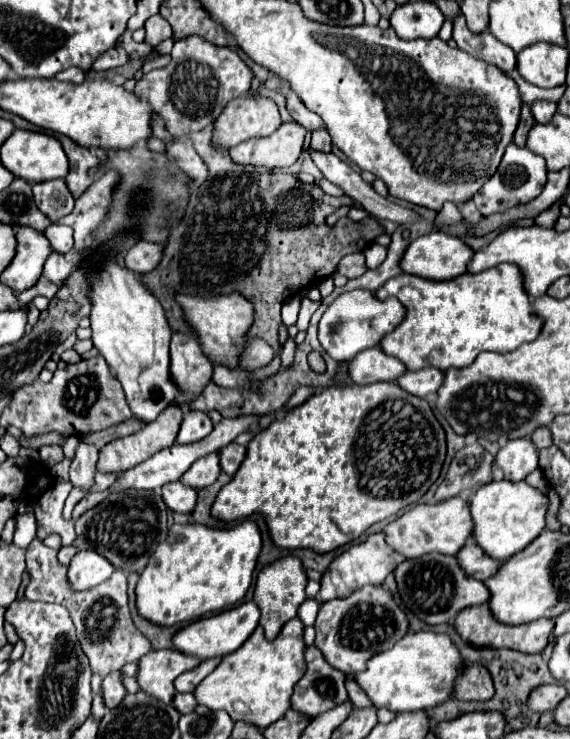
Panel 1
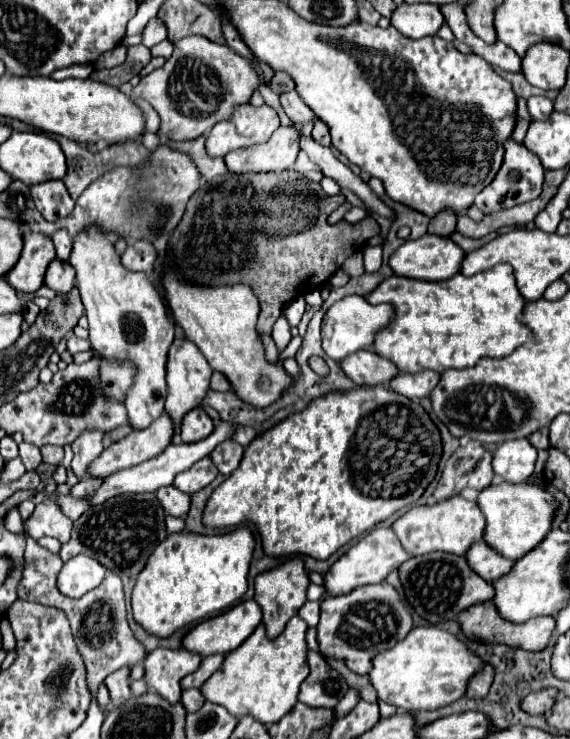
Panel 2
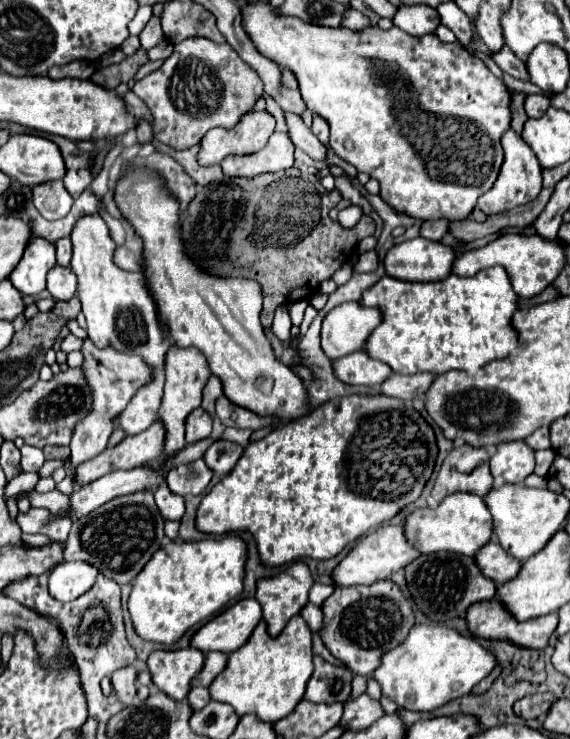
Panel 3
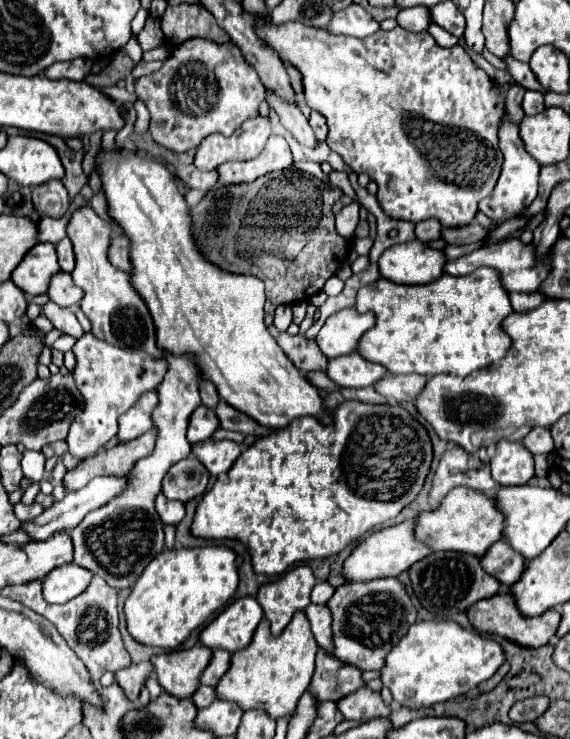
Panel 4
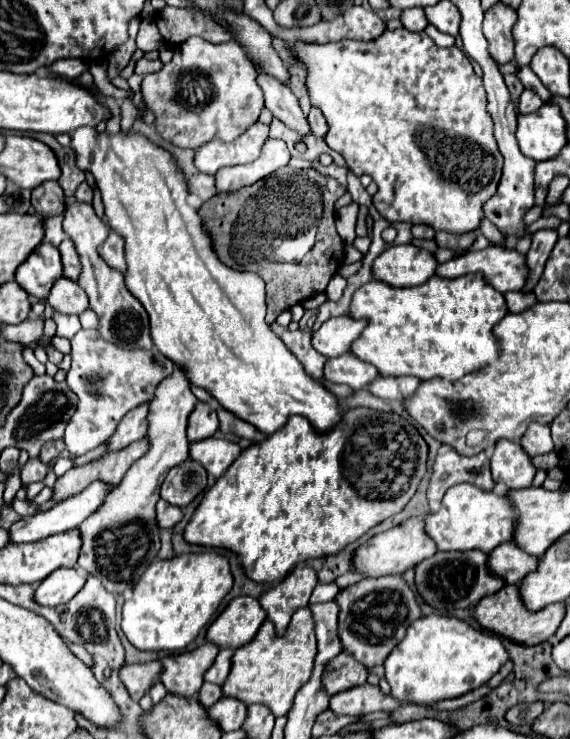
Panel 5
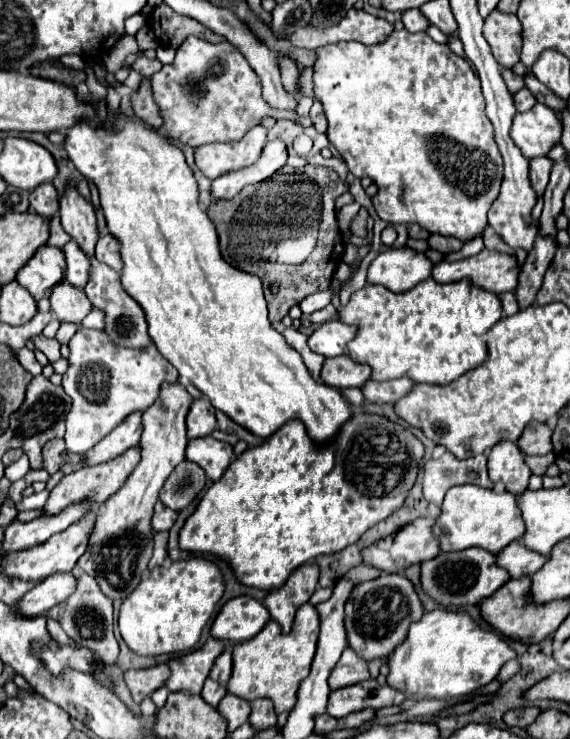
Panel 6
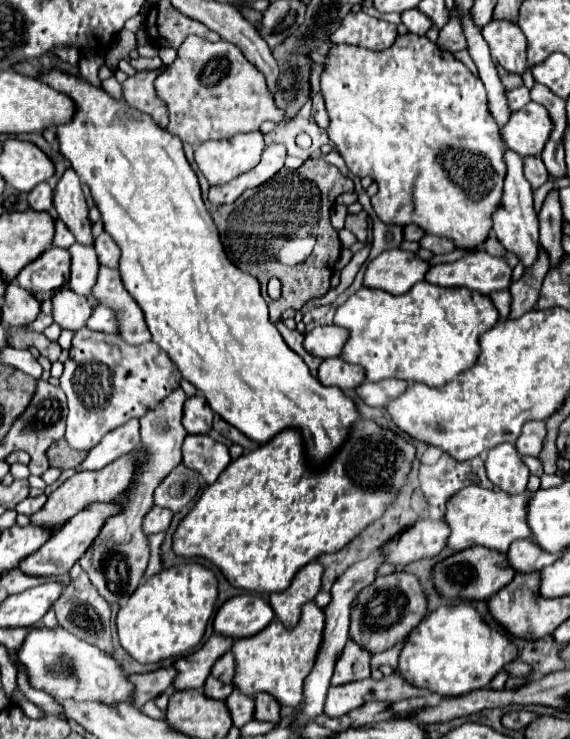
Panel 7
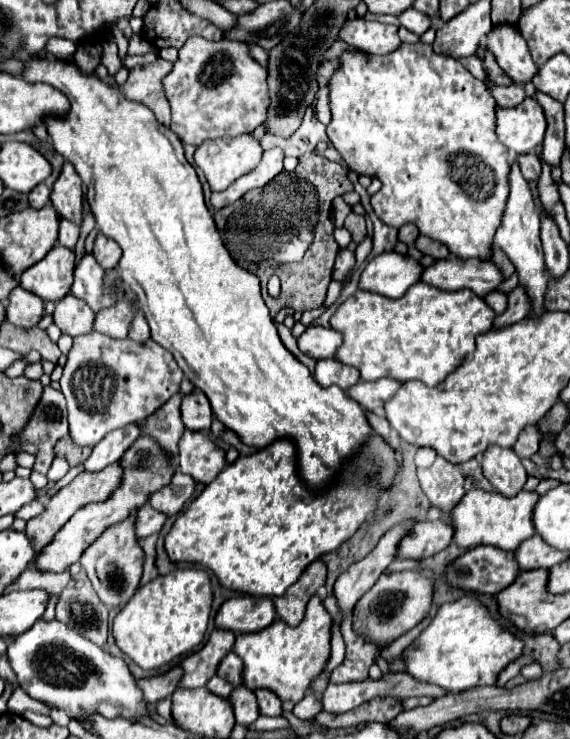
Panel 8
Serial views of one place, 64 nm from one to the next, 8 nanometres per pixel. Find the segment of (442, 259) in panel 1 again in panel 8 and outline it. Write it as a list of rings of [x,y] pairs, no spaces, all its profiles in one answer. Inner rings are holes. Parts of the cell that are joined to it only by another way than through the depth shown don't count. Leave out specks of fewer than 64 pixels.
[[[384,252],[366,264],[358,288],[386,298],[400,298],[420,276],[422,266],[414,258],[398,252]]]

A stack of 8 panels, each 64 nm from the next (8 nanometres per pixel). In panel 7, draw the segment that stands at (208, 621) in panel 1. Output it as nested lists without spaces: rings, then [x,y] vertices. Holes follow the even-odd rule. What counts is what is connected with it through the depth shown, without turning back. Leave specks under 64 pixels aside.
[[[240,594],[222,604],[214,616],[214,630],[230,638],[246,638],[266,628],[274,618],[268,600],[252,594]]]

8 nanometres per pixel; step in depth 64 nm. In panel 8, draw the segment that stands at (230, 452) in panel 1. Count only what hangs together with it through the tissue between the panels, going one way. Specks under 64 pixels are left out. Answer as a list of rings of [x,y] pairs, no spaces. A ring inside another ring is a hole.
[[[186,430],[178,444],[178,468],[196,482],[210,484],[226,466],[220,450],[204,432]]]

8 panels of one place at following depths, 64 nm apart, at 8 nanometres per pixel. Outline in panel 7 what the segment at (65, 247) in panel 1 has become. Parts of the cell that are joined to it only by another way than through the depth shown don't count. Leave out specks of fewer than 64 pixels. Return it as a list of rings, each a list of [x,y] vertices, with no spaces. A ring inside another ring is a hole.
[[[74,244],[68,248],[72,254],[72,268],[70,268],[70,290],[90,298],[92,306],[98,306],[96,298],[92,298],[92,288],[98,278],[98,260],[92,246]]]

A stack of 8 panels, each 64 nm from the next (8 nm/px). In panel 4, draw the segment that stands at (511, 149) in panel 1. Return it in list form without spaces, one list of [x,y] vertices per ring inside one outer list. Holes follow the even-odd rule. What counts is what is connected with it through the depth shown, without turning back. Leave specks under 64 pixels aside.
[[[508,114],[502,116],[500,128],[498,128],[498,140],[500,140],[500,150],[504,154],[502,174],[498,178],[494,192],[480,202],[480,212],[484,212],[496,224],[502,224],[502,222],[522,214],[536,198],[540,164],[536,164],[536,160],[532,160],[532,156],[528,156],[528,152],[524,152],[524,144],[520,144],[520,136],[518,136],[518,124],[512,124]]]

